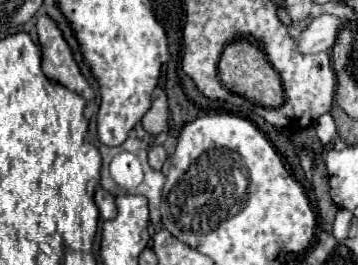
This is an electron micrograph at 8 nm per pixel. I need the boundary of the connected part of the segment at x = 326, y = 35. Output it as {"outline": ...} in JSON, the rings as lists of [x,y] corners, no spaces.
{"outline":[[[317,16],[297,38],[295,38],[295,50],[303,54],[313,52],[329,52],[337,32],[341,28],[341,20],[335,16]]]}

